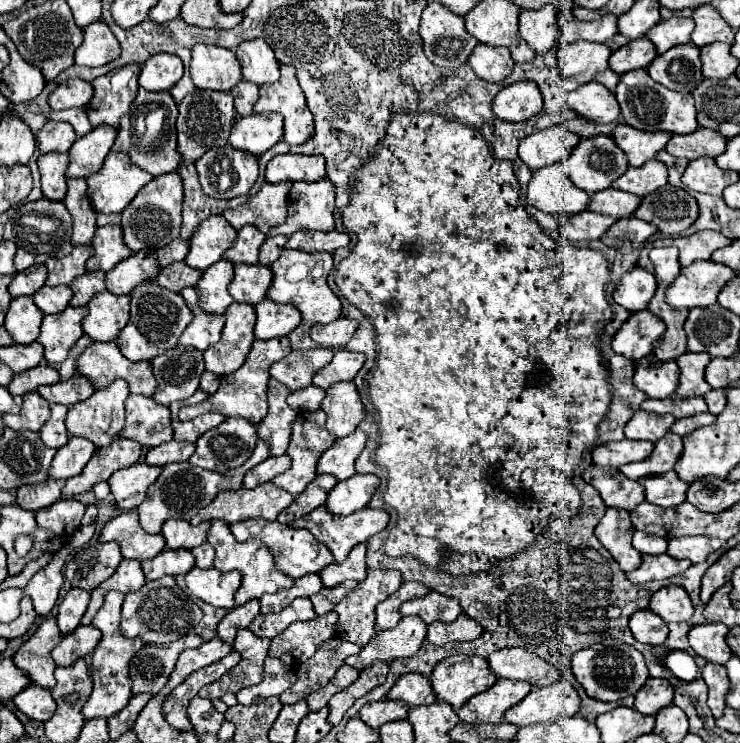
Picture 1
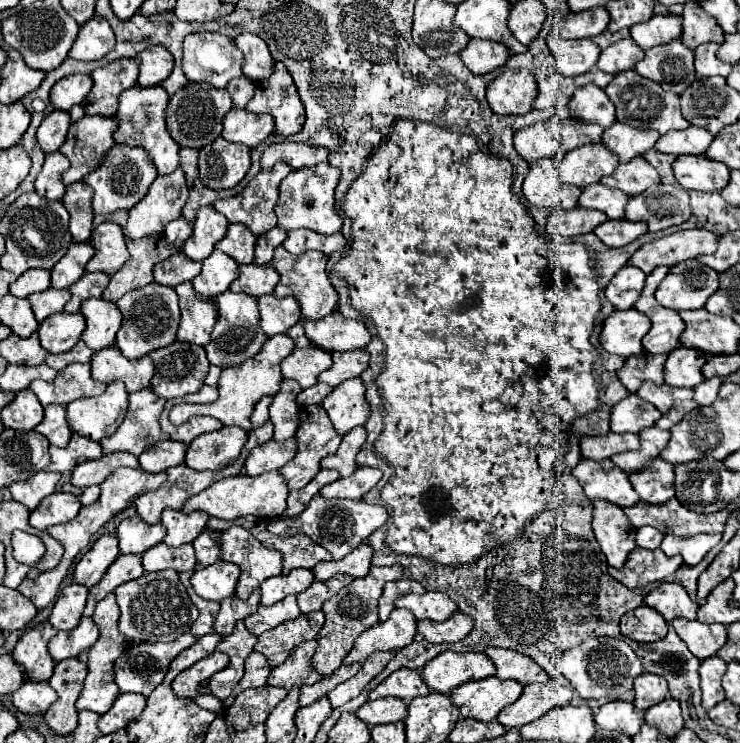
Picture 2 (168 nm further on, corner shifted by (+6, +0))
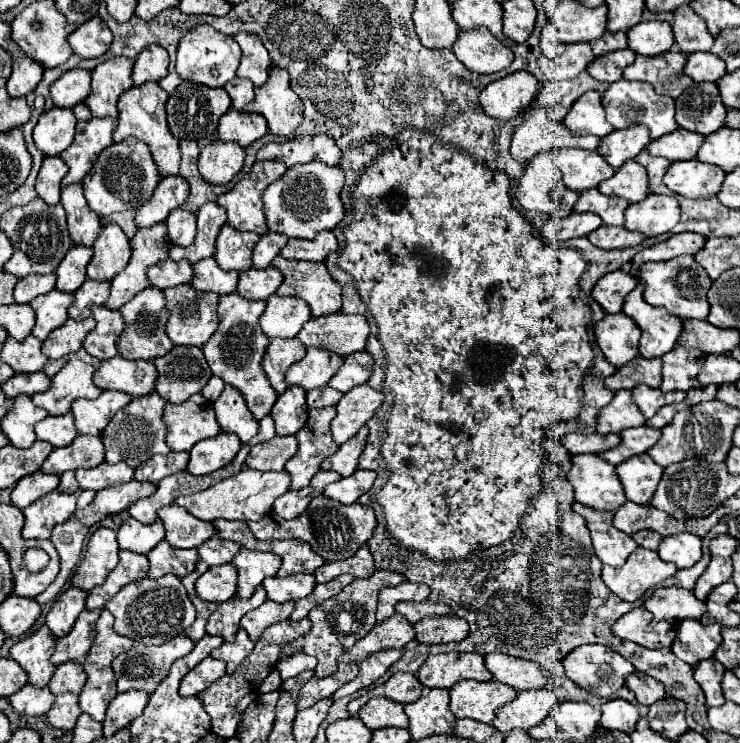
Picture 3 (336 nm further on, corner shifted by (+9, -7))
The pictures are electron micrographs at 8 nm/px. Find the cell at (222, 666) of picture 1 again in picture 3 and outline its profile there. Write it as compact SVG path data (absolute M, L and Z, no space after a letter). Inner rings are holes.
M205 658L201 664L197 664L179 686L181 696L197 696L201 690L205 690L211 682L219 680L219 676L225 676L225 662L219 662L215 658Z

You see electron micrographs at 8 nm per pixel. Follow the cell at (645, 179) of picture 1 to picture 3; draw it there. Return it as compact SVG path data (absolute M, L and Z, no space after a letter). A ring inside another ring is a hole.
M635 160L625 162L613 178L603 180L599 184L599 190L603 194L615 194L617 198L625 198L627 202L639 202L645 200L649 196L649 188L647 188L647 172L641 164L637 164Z

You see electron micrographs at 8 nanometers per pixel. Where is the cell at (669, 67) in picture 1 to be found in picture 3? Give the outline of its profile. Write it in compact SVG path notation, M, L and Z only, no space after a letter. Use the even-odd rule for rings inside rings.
M673 50L655 58L637 56L635 62L627 66L623 78L649 82L657 94L677 98L687 86L693 84L693 80L683 74L685 62L687 62L685 54Z

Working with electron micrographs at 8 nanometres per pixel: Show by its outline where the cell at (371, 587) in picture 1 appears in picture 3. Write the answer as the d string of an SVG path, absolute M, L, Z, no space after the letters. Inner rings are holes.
M377 570L373 572L367 580L353 580L349 586L345 586L339 594L335 594L331 600L315 606L315 610L311 610L311 614L307 616L311 620L311 632L307 632L307 636L287 644L287 648L283 648L281 658L291 656L291 652L295 648L301 648L305 654L311 654L317 658L317 668L315 668L315 678L327 678L337 670L337 660L339 656L351 648L359 638L363 638L375 624L375 610L377 610L377 598L381 588L385 586L397 586L405 580L403 574L397 572L387 572L387 570Z

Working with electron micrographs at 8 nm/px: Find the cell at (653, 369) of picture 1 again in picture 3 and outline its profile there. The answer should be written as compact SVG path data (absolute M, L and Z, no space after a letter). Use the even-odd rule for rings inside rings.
M637 356L633 362L617 368L613 376L609 376L607 386L613 392L619 390L633 390L639 384L647 384L651 388L659 388L661 384L661 358L647 360L643 356Z

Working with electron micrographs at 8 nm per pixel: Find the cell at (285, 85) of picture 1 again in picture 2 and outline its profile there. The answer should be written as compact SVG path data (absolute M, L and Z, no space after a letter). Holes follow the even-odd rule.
M276 63L270 79L258 83L254 97L246 105L246 111L272 115L276 133L284 137L290 137L302 129L304 107L284 63Z

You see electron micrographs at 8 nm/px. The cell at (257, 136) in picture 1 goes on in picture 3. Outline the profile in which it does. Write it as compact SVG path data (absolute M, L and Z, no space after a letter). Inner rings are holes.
M229 110L227 114L223 114L217 128L217 136L221 142L235 142L241 148L247 148L267 132L269 132L267 120L261 114L253 116L253 114L243 114L235 110Z

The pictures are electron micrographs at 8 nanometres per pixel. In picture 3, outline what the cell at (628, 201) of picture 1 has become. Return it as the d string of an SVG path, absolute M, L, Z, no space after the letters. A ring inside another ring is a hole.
M597 188L583 190L579 194L579 200L575 204L575 212L593 212L601 216L603 224L607 226L623 226L623 212L629 206L629 202L623 202L615 196L605 196Z

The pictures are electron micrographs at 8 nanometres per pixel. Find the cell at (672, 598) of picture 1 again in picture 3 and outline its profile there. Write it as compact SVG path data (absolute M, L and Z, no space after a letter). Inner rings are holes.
M677 586L657 588L643 606L657 620L667 620L671 624L679 624L683 618L699 620L705 612L705 602L697 600L691 590L683 590Z

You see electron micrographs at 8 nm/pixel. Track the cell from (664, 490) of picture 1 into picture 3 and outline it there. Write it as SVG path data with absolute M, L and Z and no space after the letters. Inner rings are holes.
M641 454L639 458L629 458L623 466L617 466L617 476L625 486L627 500L647 506L653 500L653 494L659 486L663 468L651 462L649 454Z

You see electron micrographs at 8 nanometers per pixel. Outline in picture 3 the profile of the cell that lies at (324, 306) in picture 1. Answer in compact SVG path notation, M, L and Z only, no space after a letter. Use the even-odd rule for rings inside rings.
M277 256L273 266L283 272L283 284L277 296L295 296L309 304L311 316L327 316L341 310L341 286L329 276L325 262L285 260Z

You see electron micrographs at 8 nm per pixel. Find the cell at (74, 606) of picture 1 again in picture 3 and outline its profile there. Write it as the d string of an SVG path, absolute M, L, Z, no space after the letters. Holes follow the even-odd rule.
M69 588L55 600L55 604L51 606L51 610L47 614L47 626L51 628L51 632L57 638L71 632L77 616L85 608L85 598L87 598L85 590Z

